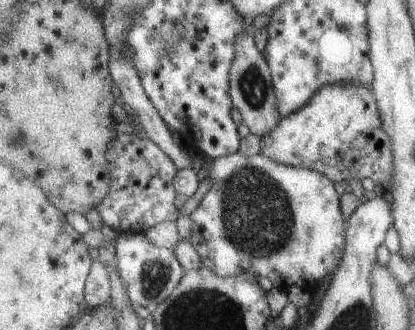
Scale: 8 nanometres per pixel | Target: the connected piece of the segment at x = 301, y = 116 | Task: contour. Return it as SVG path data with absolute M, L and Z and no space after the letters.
M336 84L325 86L299 112L282 118L280 123L267 135L260 138L260 154L272 161L319 171L331 181L345 184L349 179L371 178L375 183L388 188L394 173L392 138L383 128L383 121L373 87L358 84Z

